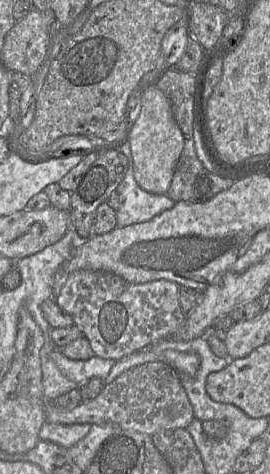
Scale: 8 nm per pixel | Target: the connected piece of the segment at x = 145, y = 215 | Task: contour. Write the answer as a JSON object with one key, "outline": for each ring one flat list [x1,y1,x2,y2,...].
{"outline":[[128,161,128,169,122,182,116,188,120,198,119,209,116,211,117,227,151,220,175,205,166,194,153,194,143,190,134,177,134,167]]}

